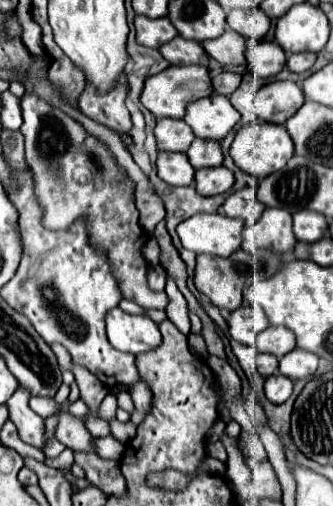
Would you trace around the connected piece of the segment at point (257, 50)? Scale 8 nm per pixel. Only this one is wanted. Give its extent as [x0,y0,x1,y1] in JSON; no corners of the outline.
[245,41,285,79]

